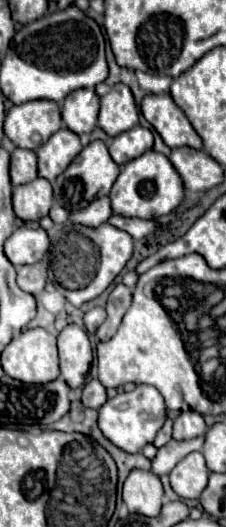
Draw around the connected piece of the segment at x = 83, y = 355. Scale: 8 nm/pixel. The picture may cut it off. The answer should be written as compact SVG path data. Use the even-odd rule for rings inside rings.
M66 325L58 335L60 371L66 383L76 389L84 385L92 363L92 347L88 333L78 325Z

